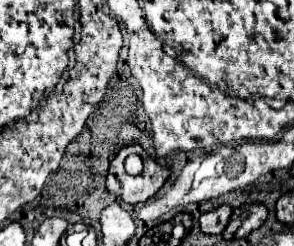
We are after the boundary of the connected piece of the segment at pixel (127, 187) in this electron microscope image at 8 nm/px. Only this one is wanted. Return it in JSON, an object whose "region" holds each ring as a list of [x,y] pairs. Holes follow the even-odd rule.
{"region":[[[132,144],[132,146],[122,148],[116,154],[116,158],[110,162],[106,188],[108,192],[116,194],[124,202],[138,204],[138,202],[146,202],[148,198],[152,198],[168,176],[170,176],[168,166],[162,166],[160,162],[156,162],[140,144]],[[128,154],[140,154],[144,160],[144,170],[138,176],[130,176],[124,170],[124,160]]]}

